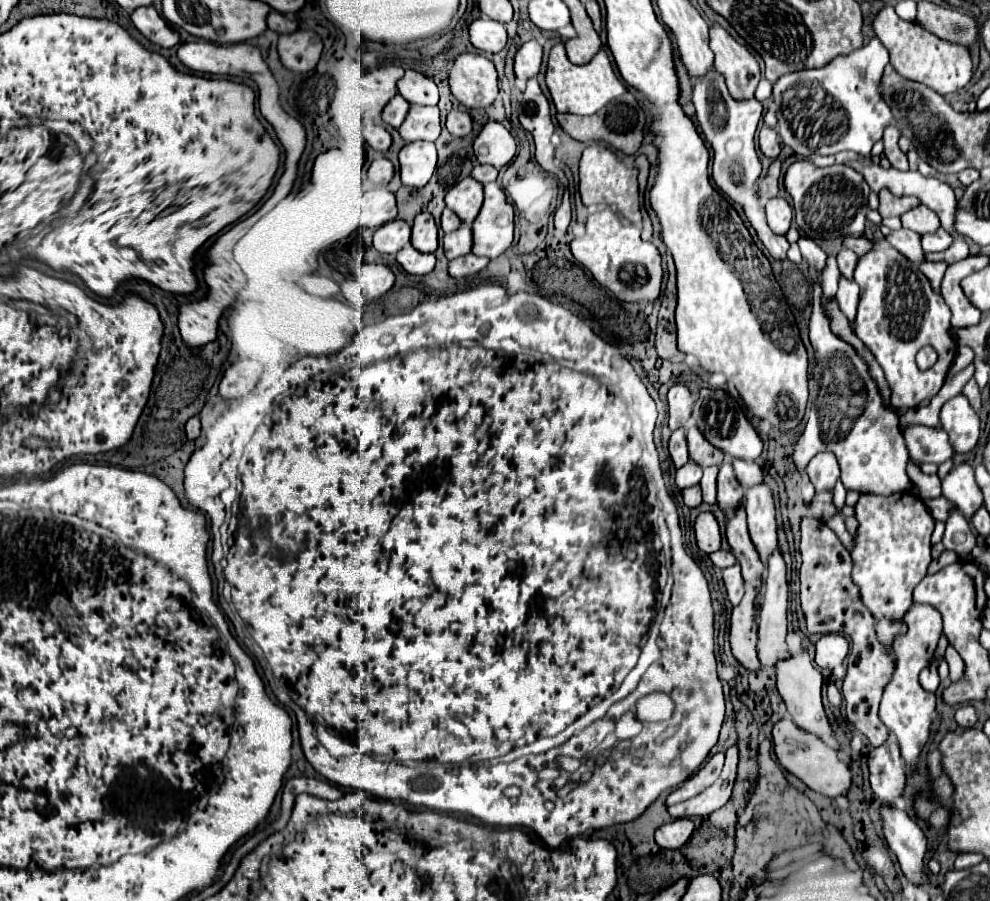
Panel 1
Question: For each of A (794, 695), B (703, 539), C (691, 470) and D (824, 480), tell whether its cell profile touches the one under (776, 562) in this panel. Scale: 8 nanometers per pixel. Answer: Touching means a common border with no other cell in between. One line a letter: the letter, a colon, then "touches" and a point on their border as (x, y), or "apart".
A: touches (783, 659)
B: apart
C: apart
D: apart

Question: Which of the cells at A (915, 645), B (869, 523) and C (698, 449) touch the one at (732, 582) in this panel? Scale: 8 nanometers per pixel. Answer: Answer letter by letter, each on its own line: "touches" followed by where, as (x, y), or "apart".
A: apart
B: apart
C: apart

